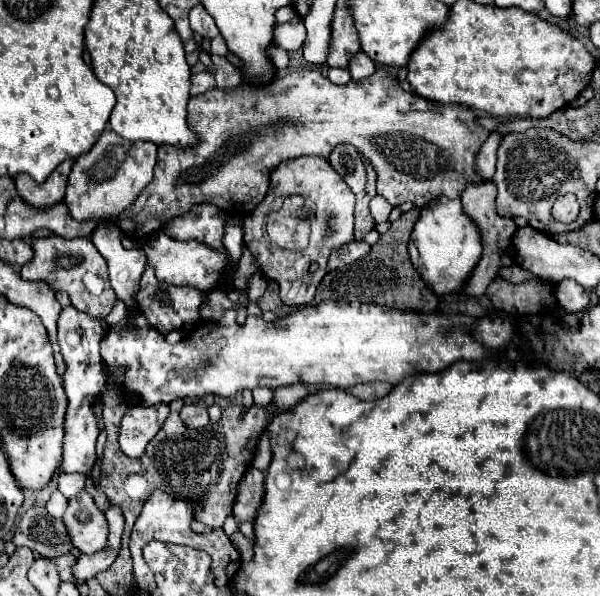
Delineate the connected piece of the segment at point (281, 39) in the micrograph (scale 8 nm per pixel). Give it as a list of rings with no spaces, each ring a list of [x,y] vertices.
[[[295,16],[293,20],[275,26],[275,44],[285,48],[287,52],[295,52],[303,46],[305,40],[305,28],[303,28],[303,18]]]

